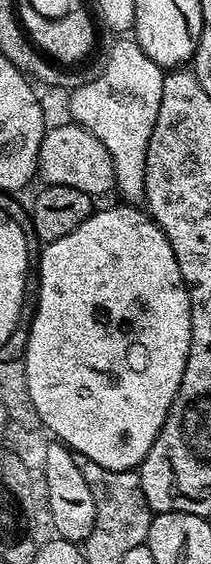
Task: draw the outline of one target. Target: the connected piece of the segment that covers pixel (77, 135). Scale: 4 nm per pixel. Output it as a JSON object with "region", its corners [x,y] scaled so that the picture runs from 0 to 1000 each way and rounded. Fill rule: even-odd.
{"region":[[[365,220],[332,223],[265,223],[213,229],[199,262],[180,270],[171,300],[185,314],[237,330],[308,330],[370,333],[370,340],[408,340],[441,348],[536,342],[545,332],[540,285],[521,270],[403,225]]]}

